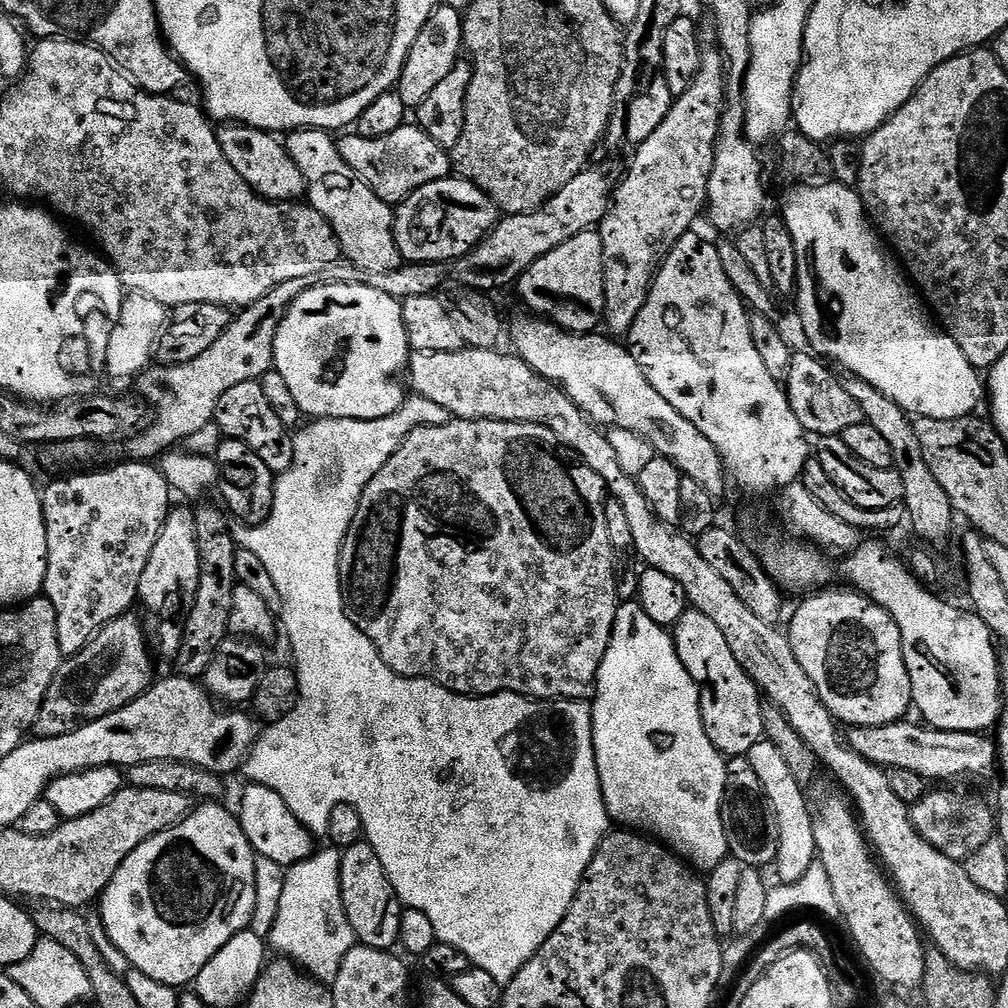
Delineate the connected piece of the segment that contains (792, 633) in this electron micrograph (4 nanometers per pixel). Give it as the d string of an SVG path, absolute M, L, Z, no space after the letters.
M836 587L805 595L801 599L804 601L797 606L792 621L786 627L794 658L798 658L802 670L806 670L810 682L814 682L814 690L818 690L822 702L841 725L861 728L895 724L896 721L905 719L909 715L908 708L910 712L913 707L910 674L906 670L898 626L887 610L867 596L862 596L855 590L843 592Z

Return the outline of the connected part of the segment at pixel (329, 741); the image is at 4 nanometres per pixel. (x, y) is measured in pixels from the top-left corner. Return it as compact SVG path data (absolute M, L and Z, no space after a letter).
M412 394L405 399L404 405L399 410L386 418L378 418L377 420L355 420L354 418L342 418L341 420L313 419L311 422L305 423L291 437L291 442L294 446L294 462L290 462L290 470L279 473L275 477L276 489L274 490L274 498L272 499L272 513L263 522L255 526L237 523L233 527L232 536L236 540L237 545L240 548L250 550L250 554L258 554L259 560L266 565L266 571L270 573L270 578L274 578L274 586L278 586L278 594L282 594L282 628L283 631L284 628L288 631L288 644L292 647L293 658L296 659L294 667L296 669L296 677L300 683L300 697L294 706L294 710L290 710L290 714L286 714L286 718L282 718L276 724L267 725L259 733L256 743L252 745L252 751L248 754L248 759L244 762L242 772L243 775L246 774L249 776L247 779L251 783L261 784L277 792L282 798L282 802L286 802L286 806L290 807L291 812L306 826L308 832L316 836L319 836L319 834L322 836L327 833L330 814L333 813L334 806L338 804L354 806L358 810L359 817L362 818L365 841L378 855L378 858L381 859L382 868L386 871L386 876L390 880L390 884L394 888L396 897L400 900L401 905L404 908L422 910L422 914L426 914L426 918L430 918L430 922L434 922L434 934L439 943L454 946L454 950L462 950L462 954L466 954L471 967L486 970L486 974L491 974L501 986L506 986L514 978L514 974L518 974L518 970L522 970L522 966L526 966L526 962L530 962L530 958L534 958L534 954L543 946L546 938L550 938L550 934L554 934L554 930L560 925L562 918L570 910L574 894L584 877L584 871L590 866L590 862L594 858L598 846L610 831L610 821L608 811L604 805L604 795L602 794L602 786L598 778L598 766L596 765L594 742L592 741L592 705L584 700L533 700L526 696L520 696L517 692L499 692L493 696L459 696L456 692L452 692L440 684L435 684L433 680L423 680L422 678L414 678L413 676L400 676L394 670L390 670L390 666L386 666L386 662L378 654L374 642L370 642L370 638L366 638L366 634L362 634L362 630L358 630L358 626L354 626L354 622L348 617L348 613L344 610L344 591L340 585L340 551L344 545L346 534L354 522L354 514L358 514L358 506L362 502L362 494L364 493L365 486L374 478L374 474L378 474L378 470L382 470L382 466L386 466L389 458L399 450L402 442L415 428L424 428L427 424L430 426L442 426L443 424L447 424L449 419L448 412L442 410L442 406L438 406L438 402L430 402L430 398L422 398L421 396Z

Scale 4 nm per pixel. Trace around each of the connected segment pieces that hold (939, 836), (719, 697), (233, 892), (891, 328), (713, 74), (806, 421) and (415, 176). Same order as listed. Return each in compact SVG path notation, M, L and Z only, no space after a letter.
M929 791L920 801L911 805L912 825L927 844L934 846L952 860L967 861L996 832L996 817L993 809L980 800L959 796L956 792Z
M695 610L684 612L680 620L674 625L674 639L678 650L678 658L682 658L682 666L686 666L690 678L694 678L694 686L698 686L700 713L706 730L706 738L710 738L712 745L725 758L748 756L751 753L751 748L759 740L763 741L765 739L765 705L762 703L760 689L746 674L746 670L742 670L738 658L734 658L734 653L730 651L730 645L726 643L722 630L718 630L718 625L711 618L706 618L706 614Z
M220 802L201 803L199 806L193 807L189 816L178 826L142 842L138 846L138 850L134 850L130 854L130 858L126 858L126 862L122 862L122 866L118 866L114 878L108 883L104 895L98 901L104 932L108 935L109 942L129 960L128 964L133 969L148 974L155 981L165 983L166 986L177 990L195 982L202 966L206 966L206 962L210 962L210 958L214 958L214 954L218 954L218 950L222 950L222 946L226 946L226 942L230 942L230 938L234 938L234 934L245 931L251 925L254 914L254 862L257 855L252 851L239 819L233 813L231 816L222 805L223 803Z
M839 182L796 184L784 196L782 215L786 226L790 226L790 235L794 238L794 248L798 250L798 282L796 283L794 301L796 300L796 308L800 311L800 324L804 327L804 336L808 339L807 347L817 357L823 358L833 365L841 364L848 376L856 376L862 382L870 382L870 386L874 386L874 390L882 390L882 394L886 394L886 398L898 402L898 406L902 406L902 410L913 417L925 416L939 420L953 420L973 415L977 411L976 407L980 404L980 395L983 397L986 392L981 373L970 362L966 362L966 354L962 354L962 350L958 350L958 342L954 342L954 338L950 338L943 327L938 326L937 321L930 315L925 301L921 299L917 289L910 283L905 269L894 259L893 253L886 247L879 231L874 227L868 211L864 208L859 191L855 187Z
M701 47L698 74L692 85L673 99L671 110L666 118L662 118L662 126L658 126L658 130L654 130L646 142L635 145L636 157L623 173L612 194L612 204L608 207L606 218L598 226L604 251L604 320L609 333L627 334L632 329L638 314L642 314L642 306L646 306L646 298L662 258L687 232L693 231L692 223L699 216L701 219L705 211L710 174L714 170L716 157L716 139L720 137L720 119L726 107L726 65L719 47L711 47Z
M803 351L794 353L788 364L786 391L790 410L794 410L798 422L802 422L805 433L816 438L843 436L846 430L850 430L850 426L865 423L862 409L854 403L850 394L846 394L841 377L836 377L831 372L833 369L823 359L817 358L811 351Z
M405 122L394 134L386 138L362 138L355 134L341 135L338 143L346 166L354 170L387 204L398 206L407 196L414 194L430 182L449 179L453 171L452 157L449 149L438 146L430 134L426 134L415 123Z

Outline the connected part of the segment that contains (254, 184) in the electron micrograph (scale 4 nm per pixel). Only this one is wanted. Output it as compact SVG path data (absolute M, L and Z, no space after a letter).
M228 122L217 131L216 137L222 146L222 154L226 154L226 162L242 174L242 178L266 200L277 202L296 202L305 195L302 170L298 170L294 158L290 158L287 147L280 144L271 132L263 132L260 128L251 128L245 124Z

